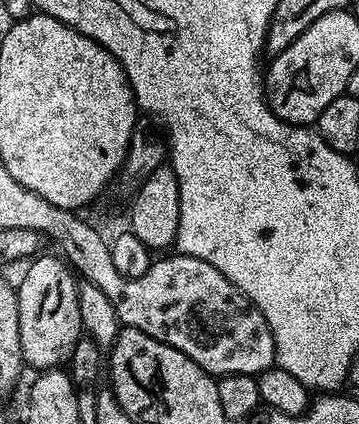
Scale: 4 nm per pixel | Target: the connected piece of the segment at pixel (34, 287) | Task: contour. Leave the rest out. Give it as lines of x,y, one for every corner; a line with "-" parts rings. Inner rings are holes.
55,256
32,259
29,270
18,281
19,333
23,363
46,370
66,365
73,346
81,338
81,310
79,309
79,285
76,273
66,260
-
40,259
40,260
39,260

